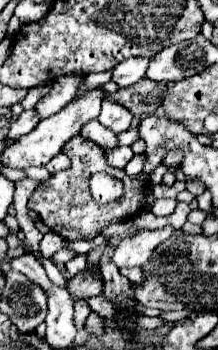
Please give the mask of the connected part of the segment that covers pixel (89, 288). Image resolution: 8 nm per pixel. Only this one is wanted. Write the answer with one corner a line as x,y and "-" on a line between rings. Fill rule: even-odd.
99,263
93,265
93,269
75,275
73,279
67,281
67,289
71,289
71,297
73,301
87,301
89,297
97,297
101,293
101,279
97,281
97,277
91,277
91,273
99,267

